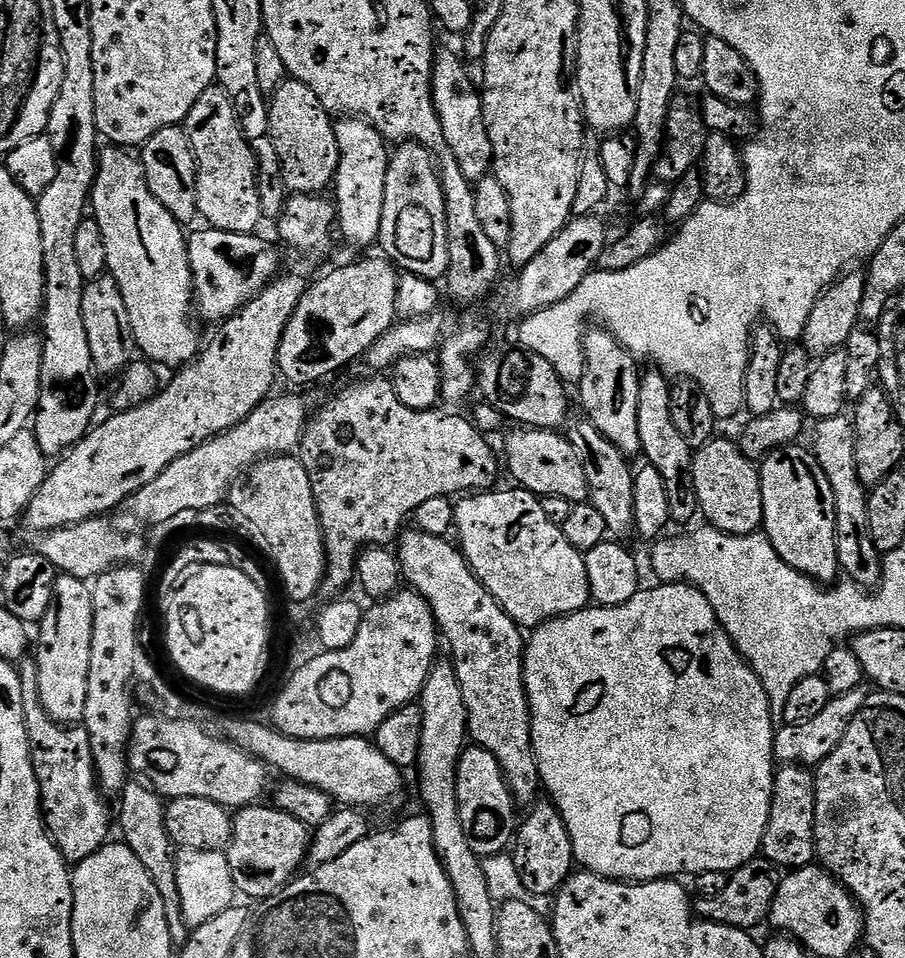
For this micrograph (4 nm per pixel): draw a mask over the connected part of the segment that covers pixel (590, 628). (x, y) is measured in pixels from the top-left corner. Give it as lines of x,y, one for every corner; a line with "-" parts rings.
657,583
657,588
645,587
633,600
622,606
613,608
602,608
589,606
581,612
571,612
569,616
556,616
553,620
546,621
539,628
535,629
527,637
524,650
524,685
528,690
528,701
532,710
532,745
536,750
536,761
540,771
541,785
552,794
551,799
560,809
564,821
567,823
572,838
572,849
576,855
575,863
581,869
604,876
608,880
623,880
625,882
643,882
645,880
666,880
669,878
695,878
701,872
726,872
733,873
742,865
748,864
751,860
761,855
764,847
764,835
772,809
772,792
776,787
776,773
778,771
777,761
774,759
774,738
776,728
771,718
771,704
768,701
766,690
763,688
756,669
752,668
745,660
742,653
735,646
730,634
723,628
719,621
714,606
707,600
706,594
699,591
691,583

